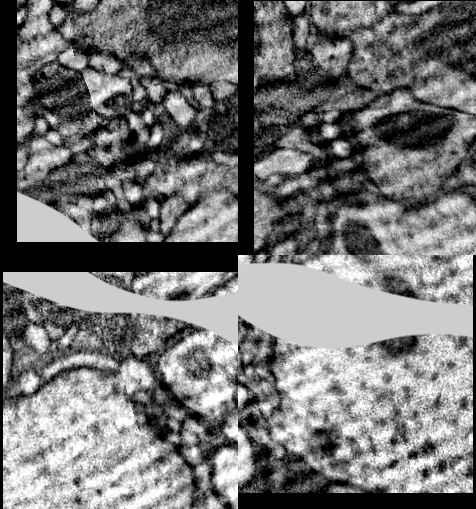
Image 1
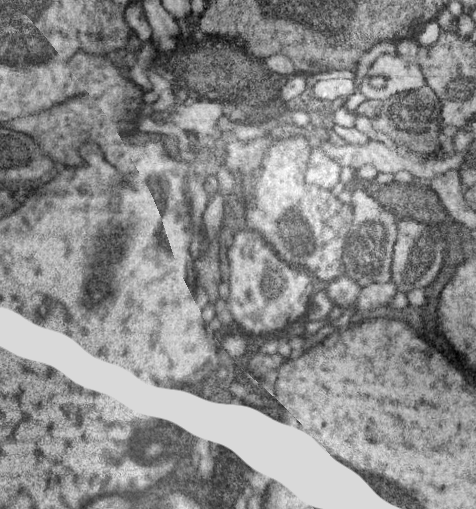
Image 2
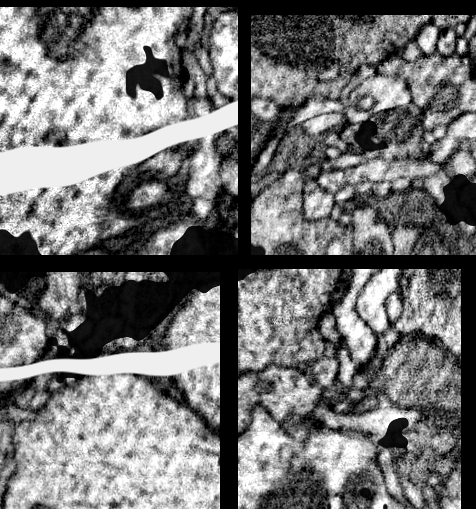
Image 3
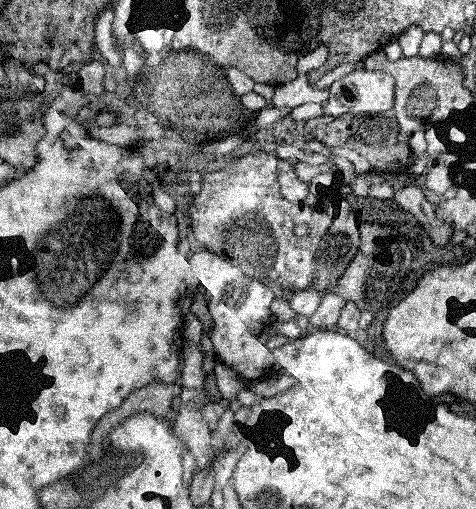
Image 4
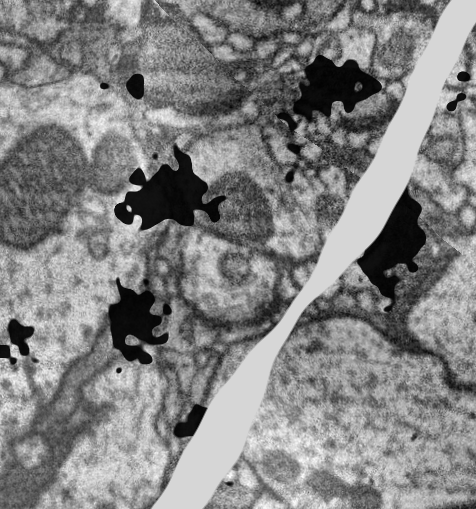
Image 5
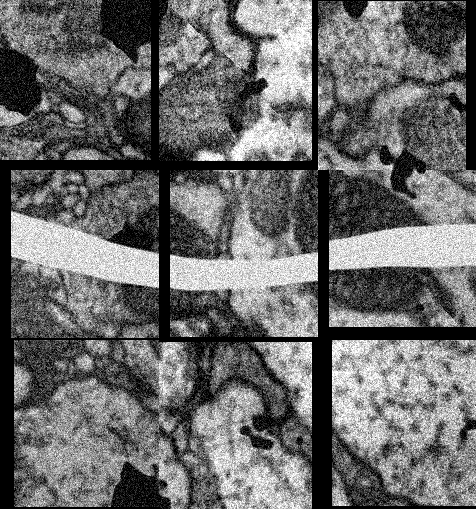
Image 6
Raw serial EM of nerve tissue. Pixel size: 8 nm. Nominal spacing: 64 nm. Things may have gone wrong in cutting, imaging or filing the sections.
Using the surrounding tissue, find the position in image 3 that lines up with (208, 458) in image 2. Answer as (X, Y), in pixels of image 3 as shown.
(202, 192)

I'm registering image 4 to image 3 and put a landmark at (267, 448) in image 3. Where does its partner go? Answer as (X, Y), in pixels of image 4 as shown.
(58, 192)

